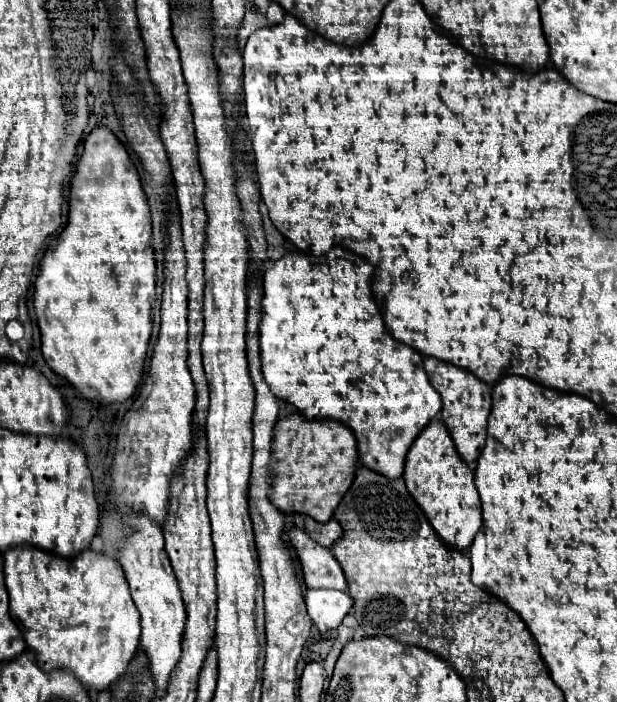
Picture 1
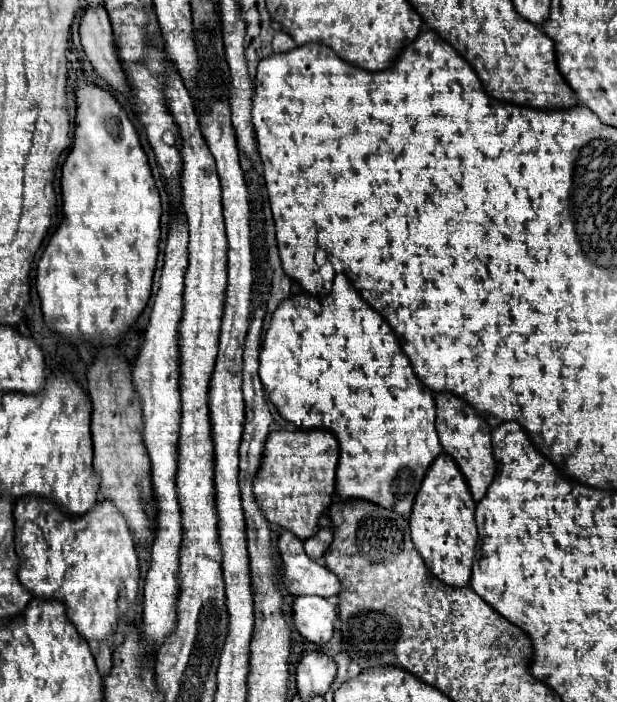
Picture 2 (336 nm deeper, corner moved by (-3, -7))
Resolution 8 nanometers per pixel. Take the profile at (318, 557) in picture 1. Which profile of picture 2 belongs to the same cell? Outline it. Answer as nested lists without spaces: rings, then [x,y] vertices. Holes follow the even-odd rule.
[[[284,530],[278,538],[278,552],[282,558],[282,584],[292,596],[316,594],[330,598],[340,592],[338,578],[316,560],[310,560],[304,552],[302,540]]]

